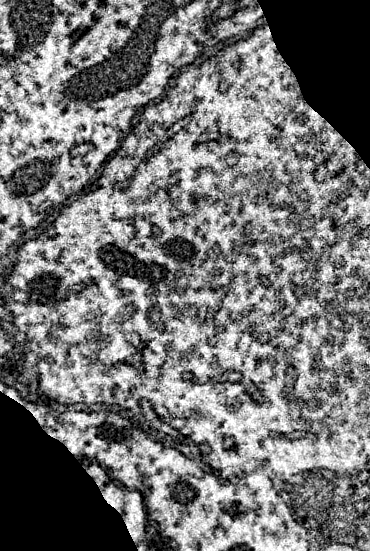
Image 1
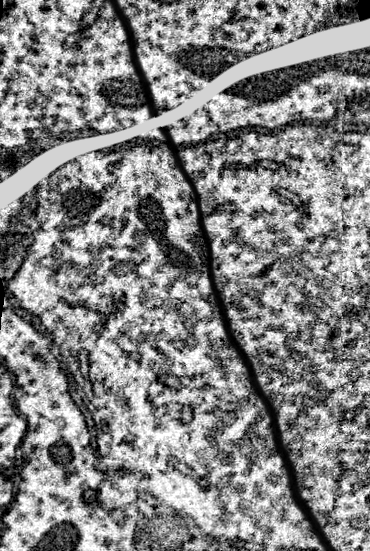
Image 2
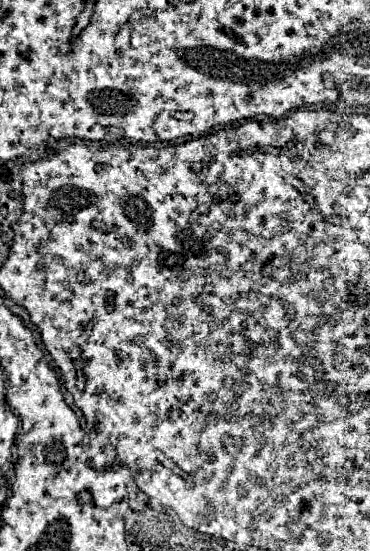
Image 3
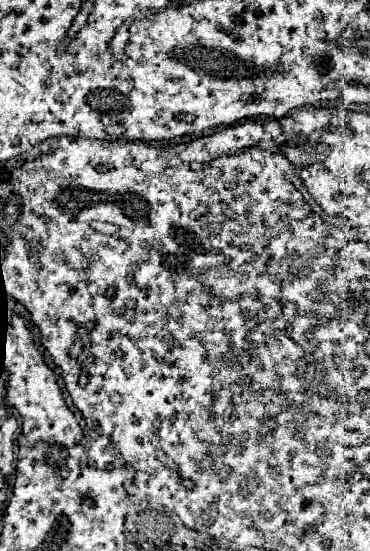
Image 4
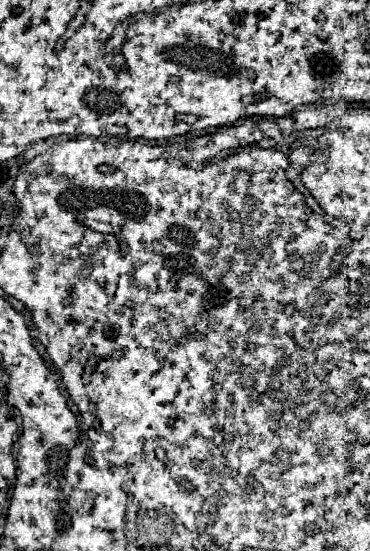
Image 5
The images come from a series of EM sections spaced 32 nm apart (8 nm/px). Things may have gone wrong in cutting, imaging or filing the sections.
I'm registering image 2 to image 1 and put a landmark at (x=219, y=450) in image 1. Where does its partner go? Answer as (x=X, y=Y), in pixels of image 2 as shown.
(x=116, y=438)

